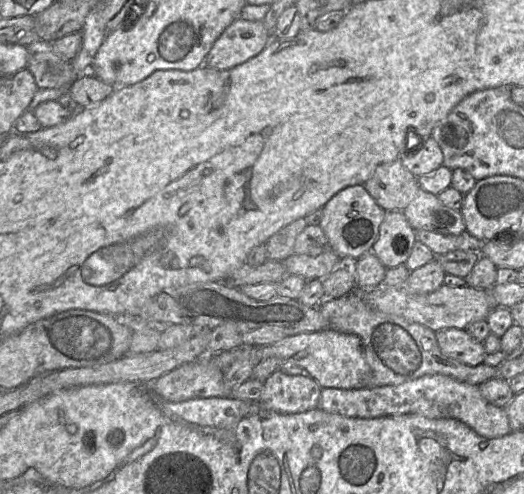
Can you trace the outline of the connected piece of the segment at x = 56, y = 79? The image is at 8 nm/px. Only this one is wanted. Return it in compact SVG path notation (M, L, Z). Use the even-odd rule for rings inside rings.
M39 40L26 46L28 51L27 69L32 73L40 89L71 86L79 77L71 62L59 57L52 42Z

